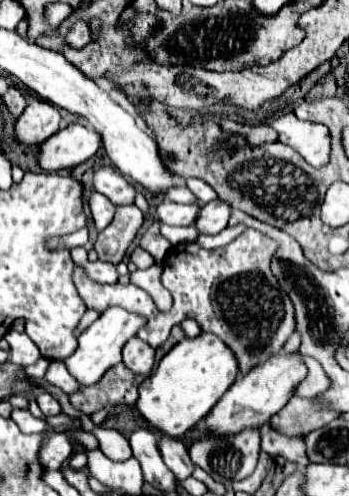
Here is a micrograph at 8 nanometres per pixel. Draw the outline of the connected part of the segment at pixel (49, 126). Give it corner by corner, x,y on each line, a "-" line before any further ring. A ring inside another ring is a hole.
32,100
16,122
16,140
26,146
42,144
46,138
58,132
60,120
62,116
54,104

